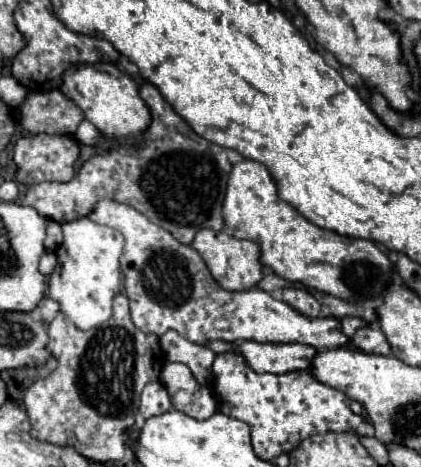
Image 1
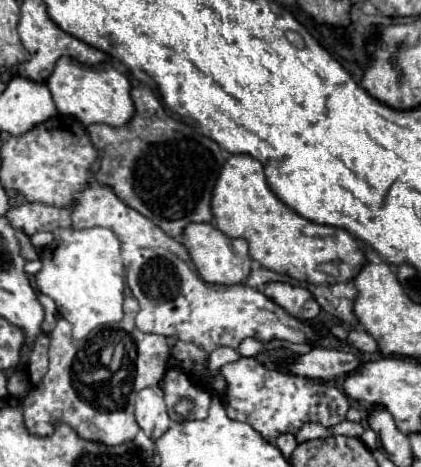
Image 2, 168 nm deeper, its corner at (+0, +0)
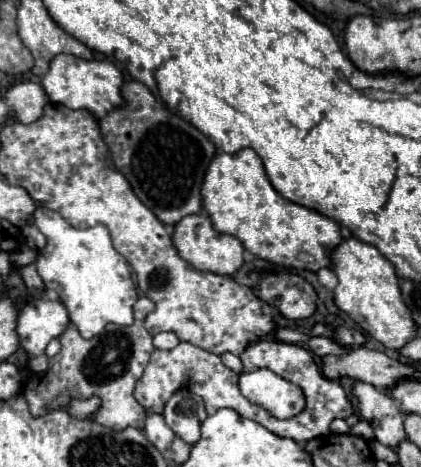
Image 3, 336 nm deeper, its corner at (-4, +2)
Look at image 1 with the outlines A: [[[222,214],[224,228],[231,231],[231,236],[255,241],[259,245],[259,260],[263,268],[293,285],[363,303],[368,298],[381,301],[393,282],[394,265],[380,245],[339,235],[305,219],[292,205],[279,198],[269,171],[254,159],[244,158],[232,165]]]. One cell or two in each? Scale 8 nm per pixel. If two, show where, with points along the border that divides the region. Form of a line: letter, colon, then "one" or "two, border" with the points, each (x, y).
A: one

